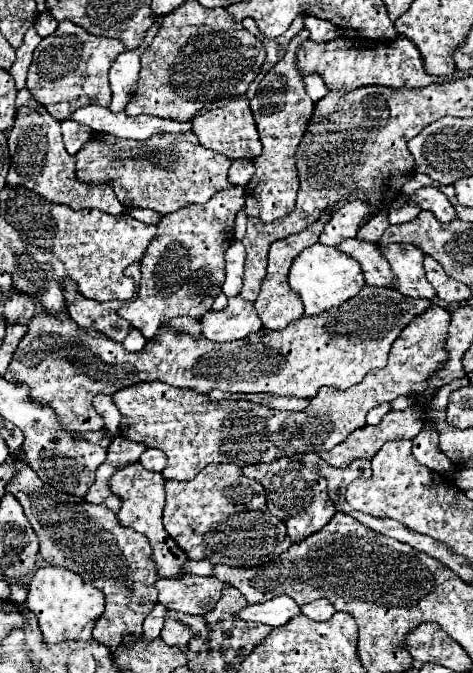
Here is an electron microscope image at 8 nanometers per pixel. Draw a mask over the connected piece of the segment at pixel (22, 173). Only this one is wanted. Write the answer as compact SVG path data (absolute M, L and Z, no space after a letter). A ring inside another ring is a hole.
M30 100L16 112L16 120L8 136L8 148L12 154L12 164L8 172L8 186L22 186L26 190L32 190L54 204L64 204L72 210L86 210L86 208L98 208L108 214L122 214L124 206L118 202L114 190L108 184L86 184L76 178L76 158L66 152L62 134L60 134L60 122L54 120L40 102Z

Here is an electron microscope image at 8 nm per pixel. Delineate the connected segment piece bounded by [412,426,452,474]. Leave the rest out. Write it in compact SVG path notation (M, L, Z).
M424 426L424 430L418 436L414 436L412 454L420 464L424 464L430 470L448 474L452 468L452 462L438 448L438 434L432 426Z

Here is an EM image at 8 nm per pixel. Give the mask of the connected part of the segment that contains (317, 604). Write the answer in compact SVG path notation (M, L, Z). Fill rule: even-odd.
M314 600L310 604L300 606L300 610L304 616L308 616L312 620L328 620L336 612L328 600Z

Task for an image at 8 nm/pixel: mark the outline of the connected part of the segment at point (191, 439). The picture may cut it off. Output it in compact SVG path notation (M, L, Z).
M434 304L430 306L424 316L410 322L410 326L394 340L392 350L388 354L388 364L380 370L372 370L366 374L366 378L346 390L336 390L322 386L318 394L310 400L310 404L300 412L282 412L282 410L270 410L266 406L248 402L248 400L220 400L212 402L204 394L196 394L194 390L174 388L164 382L140 382L136 386L128 386L120 392L116 392L112 398L122 414L120 420L120 434L128 440L144 442L146 446L154 446L166 452L168 464L162 470L162 476L166 480L192 480L204 466L218 464L218 462L232 462L238 466L246 464L258 464L258 462L274 462L284 456L294 456L300 452L322 452L330 450L336 444L344 442L354 430L362 428L366 424L366 414L384 404L392 402L398 396L420 396L428 390L428 380L432 374L444 368L450 354L446 350L446 338L450 328L450 312L442 306Z

